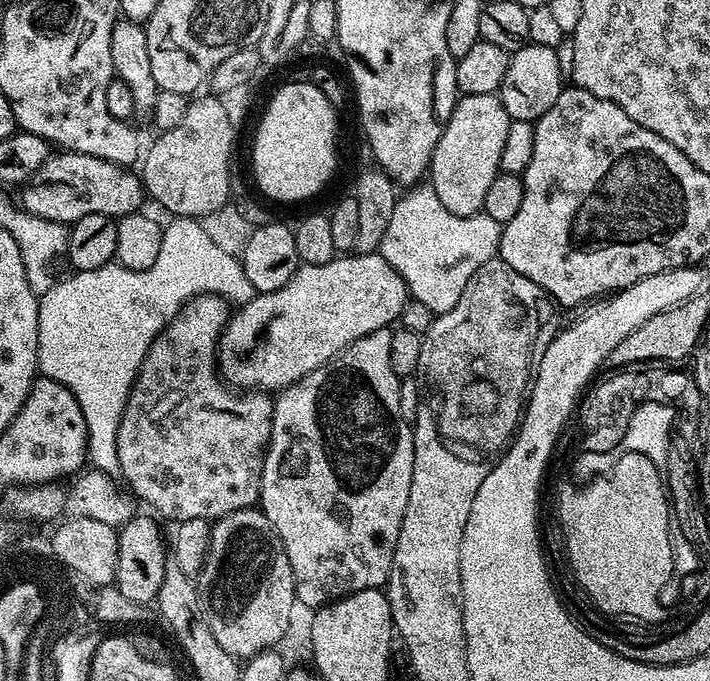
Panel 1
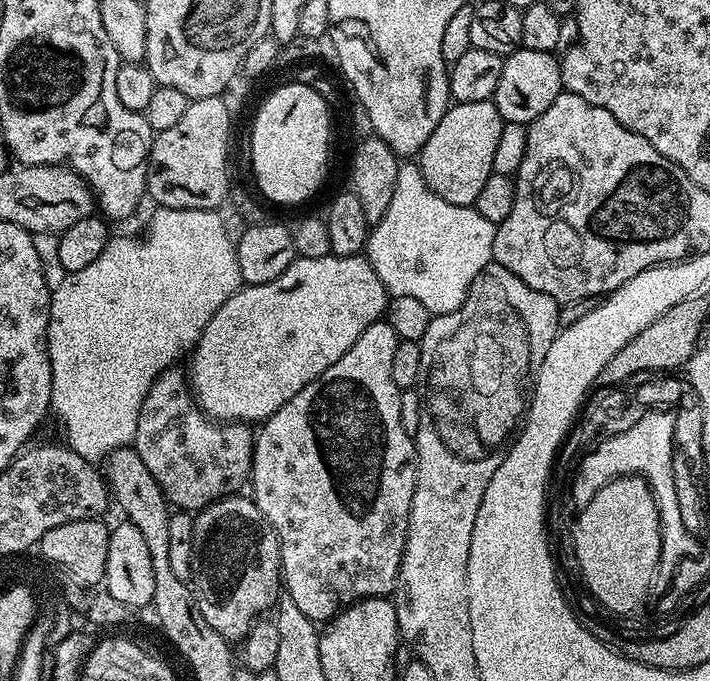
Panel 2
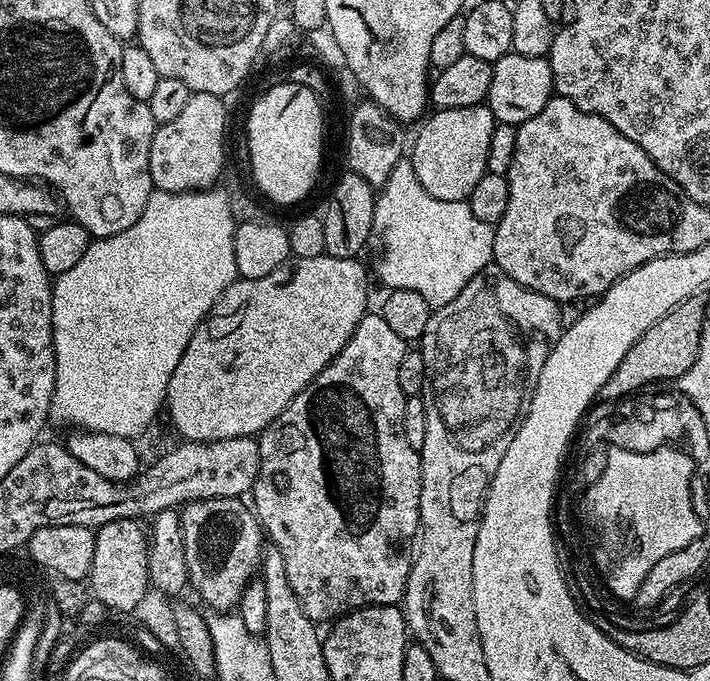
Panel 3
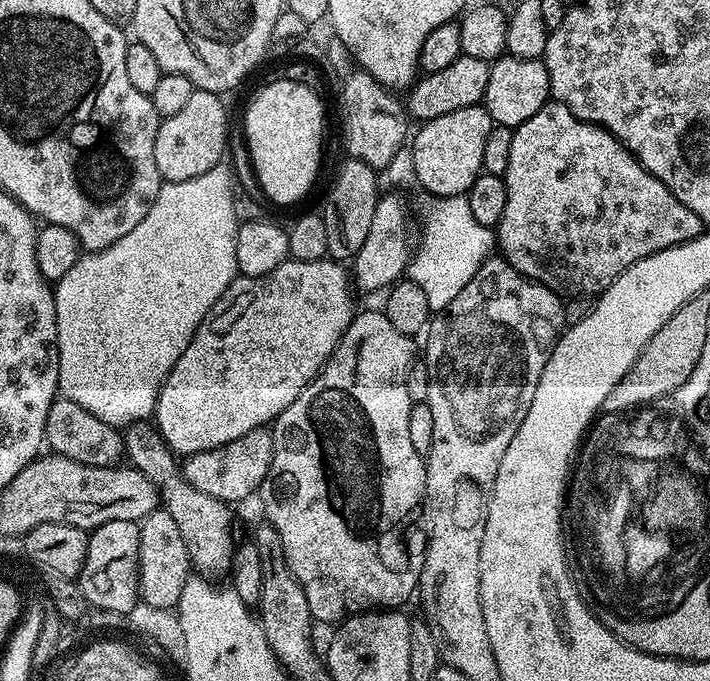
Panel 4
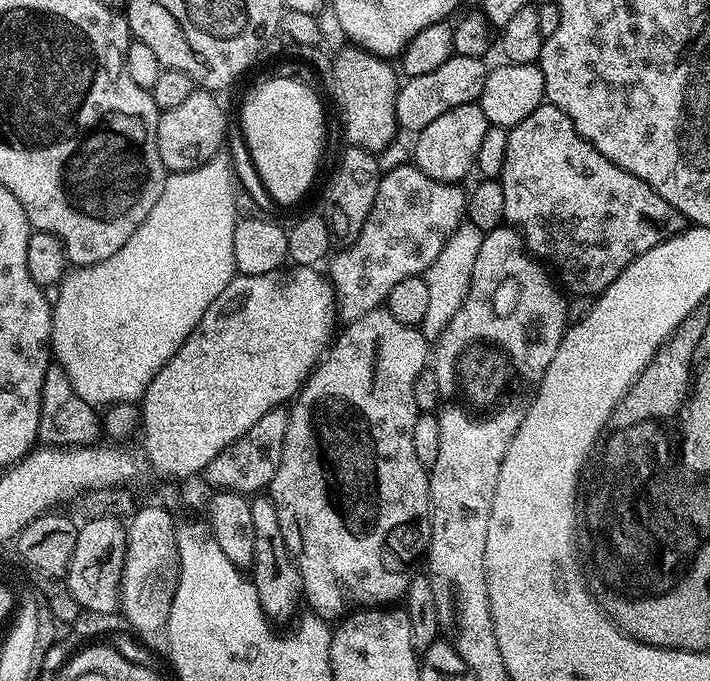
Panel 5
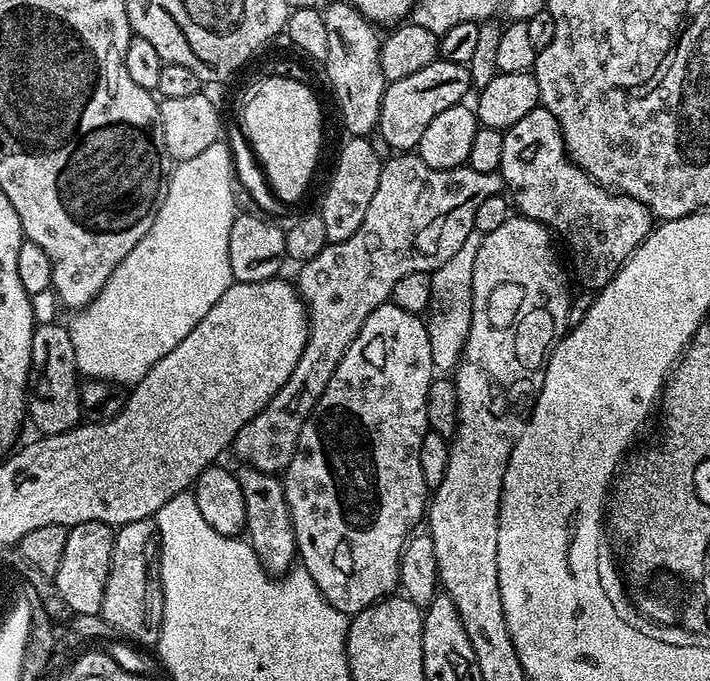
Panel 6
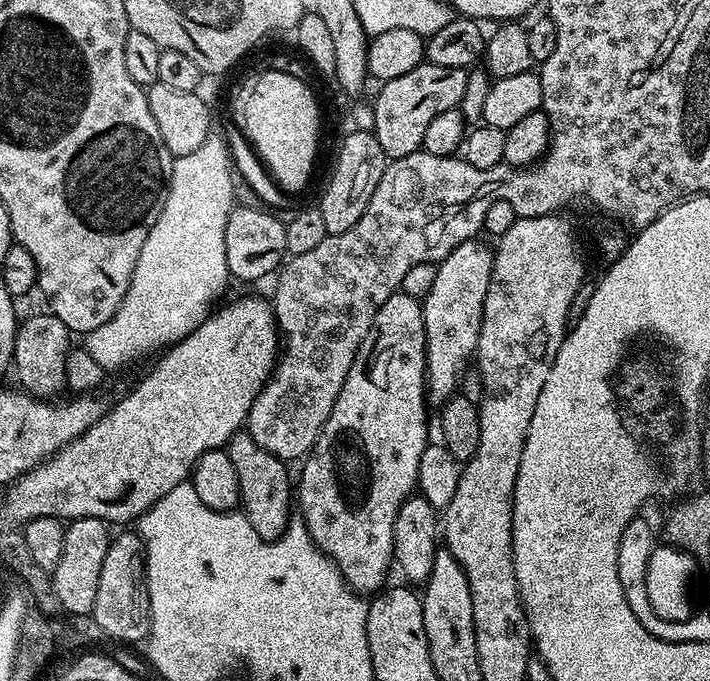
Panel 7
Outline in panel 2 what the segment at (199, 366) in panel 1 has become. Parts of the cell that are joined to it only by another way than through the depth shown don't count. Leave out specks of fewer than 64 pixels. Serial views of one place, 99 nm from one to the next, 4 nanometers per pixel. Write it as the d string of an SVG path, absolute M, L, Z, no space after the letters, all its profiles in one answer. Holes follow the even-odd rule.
M179 367L167 368L150 386L138 414L138 430L134 447L138 458L154 474L158 486L164 491L164 498L173 509L197 513L216 500L231 498L249 483L252 475L252 450L254 432L247 424L239 422L217 422L204 415L196 406L196 397L192 394L190 380L179 372Z

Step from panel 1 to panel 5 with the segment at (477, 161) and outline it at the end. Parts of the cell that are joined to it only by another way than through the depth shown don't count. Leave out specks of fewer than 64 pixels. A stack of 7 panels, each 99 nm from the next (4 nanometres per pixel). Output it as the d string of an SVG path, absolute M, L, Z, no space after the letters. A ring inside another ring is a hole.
M479 103L466 106L454 106L454 110L446 110L446 114L434 118L430 126L415 133L416 157L414 163L430 178L438 182L454 184L464 182L468 175L473 175L478 158L478 149L482 137L490 127L486 114L482 114Z

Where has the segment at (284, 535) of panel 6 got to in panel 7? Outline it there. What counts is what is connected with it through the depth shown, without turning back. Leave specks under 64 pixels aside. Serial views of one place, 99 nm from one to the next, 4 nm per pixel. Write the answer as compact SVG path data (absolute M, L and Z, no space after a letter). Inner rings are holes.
M246 430L232 435L226 451L234 470L238 470L239 507L244 516L264 540L276 540L288 528L288 515L294 512L294 480L288 477L289 465L270 454L270 450L262 450Z

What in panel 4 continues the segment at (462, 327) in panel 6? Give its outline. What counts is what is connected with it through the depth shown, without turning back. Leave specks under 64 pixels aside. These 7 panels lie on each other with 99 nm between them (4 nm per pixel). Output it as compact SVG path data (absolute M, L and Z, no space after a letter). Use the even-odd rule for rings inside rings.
M467 195L446 196L435 201L428 212L428 222L424 228L424 242L419 243L417 252L409 264L407 275L422 290L426 290L426 299L433 313L440 314L447 309L458 294L478 274L485 260L494 252L493 229L482 226L474 219Z

